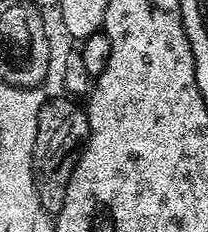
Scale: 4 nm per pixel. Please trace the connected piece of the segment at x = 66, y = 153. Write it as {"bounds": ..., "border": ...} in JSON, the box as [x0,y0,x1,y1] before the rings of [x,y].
{"bounds":[33,99,89,214],"border":[[[50,99],[39,110],[39,126],[35,130],[33,147],[33,181],[35,194],[42,213],[56,214],[63,210],[63,198],[67,198],[67,182],[75,170],[81,149],[89,138],[89,114],[76,99]]]}

